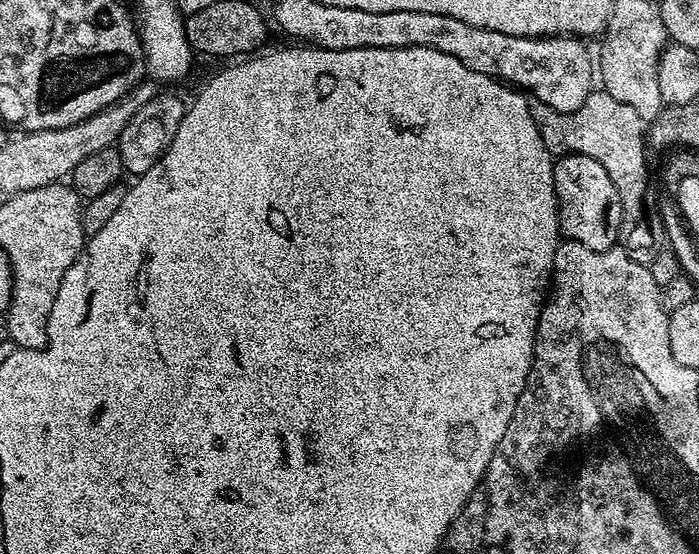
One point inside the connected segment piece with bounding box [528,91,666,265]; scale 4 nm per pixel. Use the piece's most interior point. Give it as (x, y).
(602, 128)

